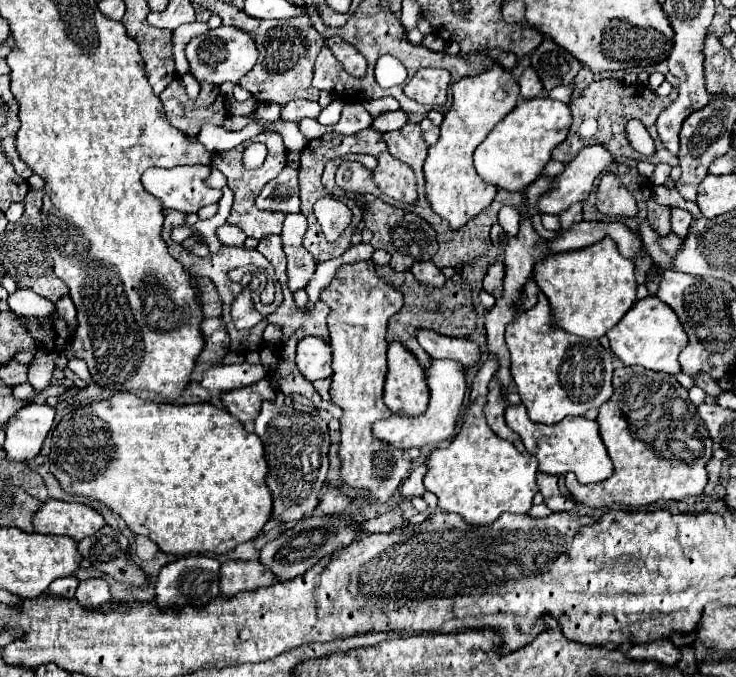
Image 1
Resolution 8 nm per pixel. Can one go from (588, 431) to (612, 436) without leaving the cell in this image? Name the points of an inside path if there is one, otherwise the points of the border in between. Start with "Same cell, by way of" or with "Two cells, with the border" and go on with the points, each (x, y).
Two cells, with the border (565, 474), (575, 473), (577, 479), (584, 484), (606, 481), (613, 474), (613, 462), (601, 439), (598, 423), (595, 421)

